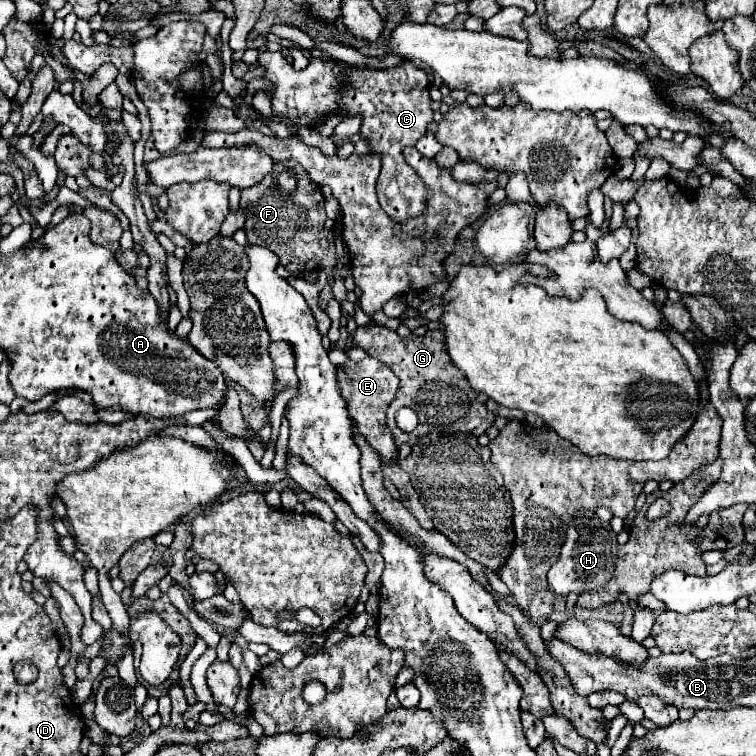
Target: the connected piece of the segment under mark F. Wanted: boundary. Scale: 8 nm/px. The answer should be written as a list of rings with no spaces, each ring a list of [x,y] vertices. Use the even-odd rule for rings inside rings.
[[[280,162],[274,164],[272,174],[258,182],[256,186],[242,188],[240,190],[240,206],[246,212],[246,224],[244,230],[248,234],[248,242],[256,246],[266,246],[274,254],[278,254],[280,264],[290,270],[290,274],[302,274],[304,270],[314,268],[326,268],[328,282],[332,282],[332,266],[336,264],[334,246],[322,246],[320,242],[326,238],[324,222],[324,196],[316,182],[312,182],[304,168],[300,168],[296,162]],[[282,172],[292,172],[298,178],[298,186],[290,194],[282,194],[276,186],[276,178]]]

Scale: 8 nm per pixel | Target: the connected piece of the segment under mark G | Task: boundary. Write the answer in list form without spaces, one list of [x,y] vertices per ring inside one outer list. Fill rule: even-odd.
[[[368,322],[354,330],[352,344],[354,348],[362,348],[366,354],[388,364],[392,372],[400,378],[398,394],[388,408],[388,428],[392,430],[398,448],[402,444],[416,446],[432,430],[466,432],[478,438],[492,426],[494,414],[486,408],[488,396],[472,390],[464,374],[456,370],[456,366],[452,366],[444,350],[444,336],[440,330],[428,330],[424,336],[410,334],[408,338],[402,338],[394,330],[388,330],[378,322]],[[402,406],[408,406],[418,414],[418,426],[412,432],[402,432],[396,426],[394,416]]]

